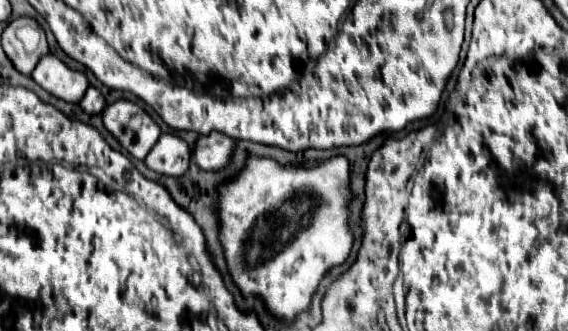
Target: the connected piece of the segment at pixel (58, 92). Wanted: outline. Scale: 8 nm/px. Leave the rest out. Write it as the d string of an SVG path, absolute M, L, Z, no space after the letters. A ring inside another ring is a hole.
M47 53L41 57L41 61L33 69L31 77L35 79L35 83L39 83L51 95L55 95L63 101L69 101L69 103L79 103L83 93L89 87L85 73L69 69L53 53Z

